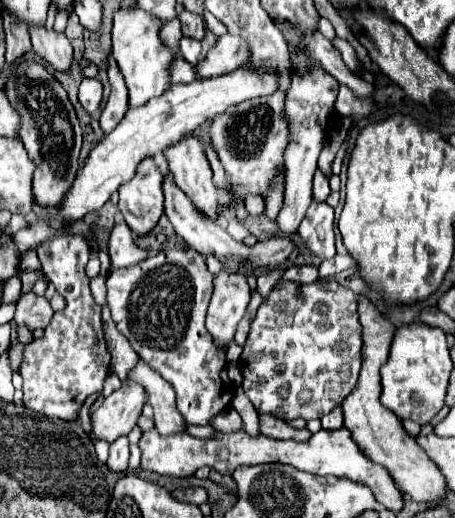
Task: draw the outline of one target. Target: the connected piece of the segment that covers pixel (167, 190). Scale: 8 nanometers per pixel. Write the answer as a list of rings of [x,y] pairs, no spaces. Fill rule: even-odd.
[[[165,170],[165,182],[163,182],[163,196],[165,196],[165,214],[169,218],[169,222],[173,224],[175,232],[179,238],[183,238],[187,242],[189,248],[197,250],[199,254],[207,256],[215,256],[229,272],[239,272],[239,270],[249,270],[253,272],[255,268],[277,268],[279,264],[285,264],[287,256],[293,252],[295,244],[289,238],[269,238],[269,240],[259,240],[255,246],[245,246],[237,240],[233,240],[227,230],[217,224],[215,220],[203,218],[203,214],[199,214],[191,200],[175,186],[169,170]]]

